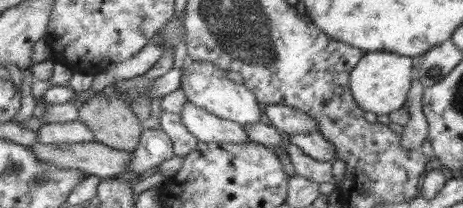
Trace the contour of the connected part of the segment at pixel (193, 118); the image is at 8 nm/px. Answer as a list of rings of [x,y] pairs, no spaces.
[[[191,101],[184,104],[180,115],[189,132],[192,132],[200,141],[221,144],[255,143],[243,124],[215,116]]]

